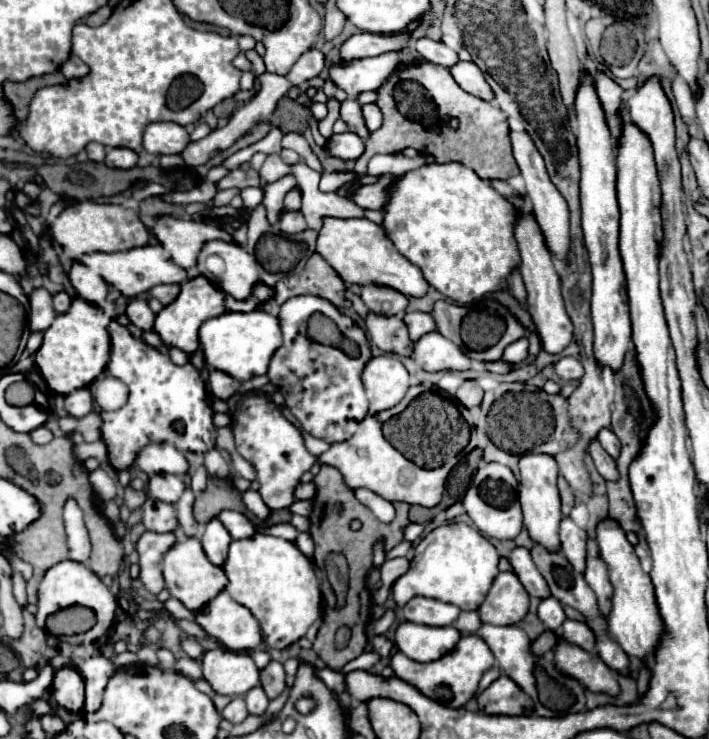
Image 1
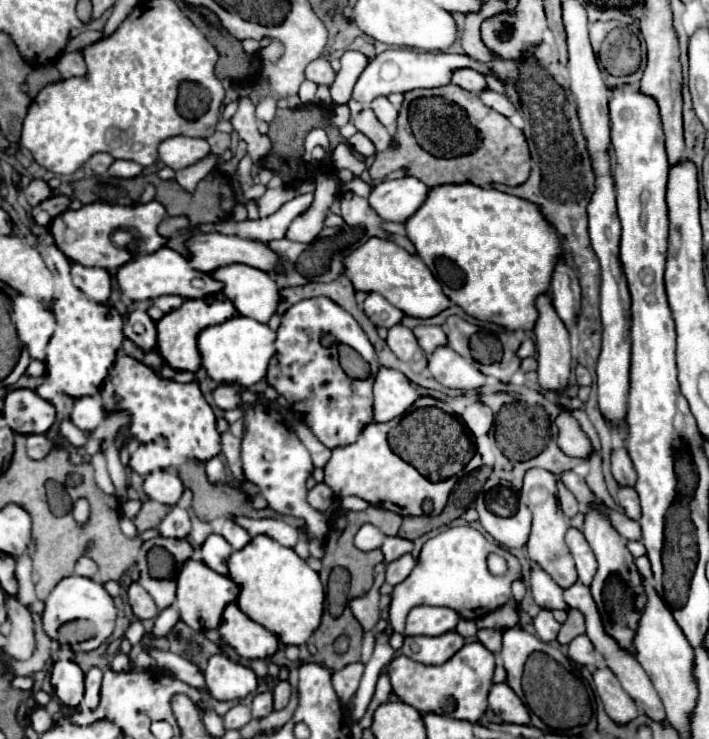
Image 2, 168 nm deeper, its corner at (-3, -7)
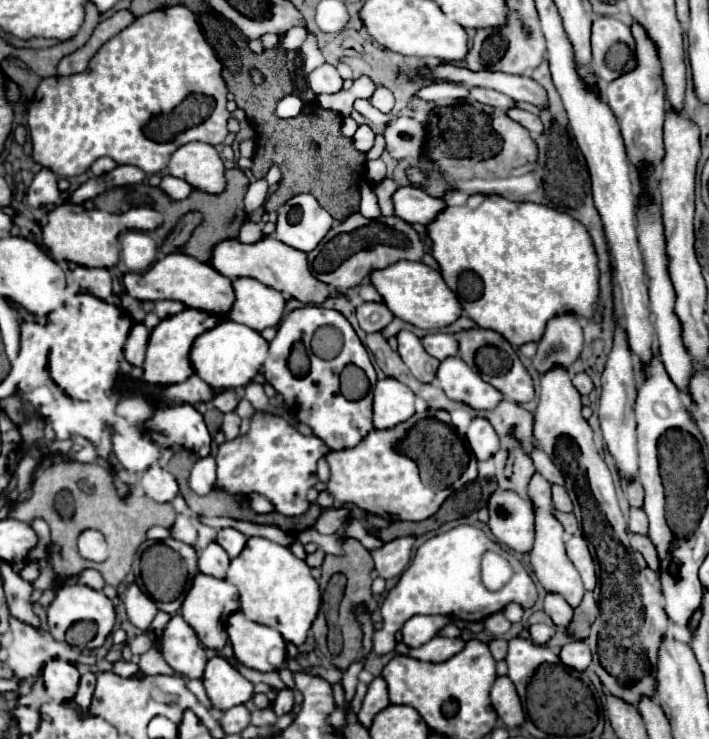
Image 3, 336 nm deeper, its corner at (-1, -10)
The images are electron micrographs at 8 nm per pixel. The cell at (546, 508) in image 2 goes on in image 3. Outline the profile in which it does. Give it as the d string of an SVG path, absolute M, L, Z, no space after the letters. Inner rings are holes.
M533 474L529 486L529 500L535 512L535 544L533 550L529 554L531 558L531 566L533 572L539 580L539 584L547 590L547 592L557 592L561 596L565 596L565 600L569 602L569 606L577 606L583 598L583 582L581 576L577 574L577 568L571 564L571 560L565 554L565 544L563 544L563 526L561 522L555 518L553 514L553 500L551 500L551 484L541 476L541 474Z

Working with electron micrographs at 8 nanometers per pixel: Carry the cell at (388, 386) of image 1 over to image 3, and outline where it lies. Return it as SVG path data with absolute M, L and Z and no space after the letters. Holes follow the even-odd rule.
M383 378L373 388L373 426L393 428L415 414L415 394L395 378Z

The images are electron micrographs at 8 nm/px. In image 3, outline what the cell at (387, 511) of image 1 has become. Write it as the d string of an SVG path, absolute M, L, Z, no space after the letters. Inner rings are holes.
M345 506L325 508L315 522L315 530L321 534L337 534L337 530L349 520L349 516L351 516L351 512Z

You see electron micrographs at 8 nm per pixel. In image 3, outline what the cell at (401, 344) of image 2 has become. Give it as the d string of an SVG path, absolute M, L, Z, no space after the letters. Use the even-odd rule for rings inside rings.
M401 330L397 334L397 344L399 344L399 356L407 364L411 374L421 382L431 382L439 366L439 360L429 356L423 350L421 340L409 330Z

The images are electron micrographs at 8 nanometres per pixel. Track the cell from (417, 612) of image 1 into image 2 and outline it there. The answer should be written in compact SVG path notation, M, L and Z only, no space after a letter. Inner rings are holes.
M413 607L407 615L405 635L443 635L453 631L459 621L459 615L447 607Z

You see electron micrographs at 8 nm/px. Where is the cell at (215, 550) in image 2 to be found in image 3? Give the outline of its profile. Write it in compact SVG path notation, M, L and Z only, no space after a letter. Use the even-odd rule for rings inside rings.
M211 542L199 556L199 572L215 578L225 578L229 562L231 558L227 556L227 552L217 542Z

